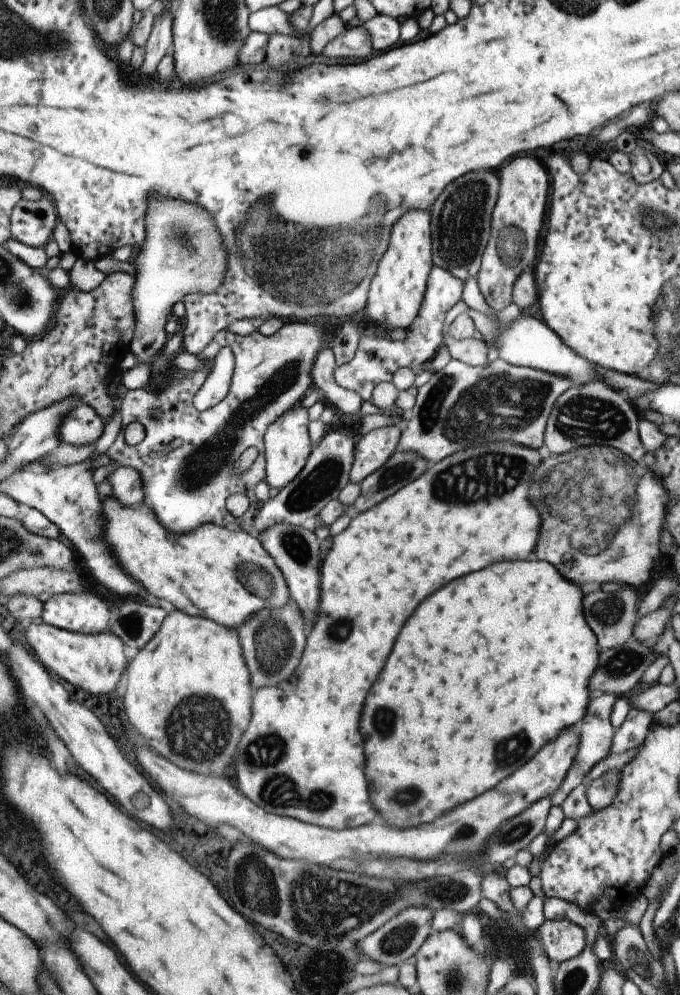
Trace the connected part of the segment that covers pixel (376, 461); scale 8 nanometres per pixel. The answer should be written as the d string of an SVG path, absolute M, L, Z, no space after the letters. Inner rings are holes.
M389 426L363 434L357 442L357 456L351 482L361 486L369 476L385 468L385 464L389 464L389 460L399 450L401 438L403 438L401 426Z

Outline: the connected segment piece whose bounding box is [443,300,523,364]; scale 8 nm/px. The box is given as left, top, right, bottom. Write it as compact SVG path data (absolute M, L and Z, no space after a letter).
M457 302L449 312L447 312L447 318L445 318L445 324L443 324L443 336L447 336L447 332L451 330L451 324L455 322L455 318L459 314L471 314L475 324L477 324L477 330L483 334L483 340L487 340L487 346L489 346L489 360L487 364L495 362L497 358L501 358L501 348L499 348L499 338L503 334L503 328L509 328L511 324L519 322L523 318L523 308L519 304L511 304L509 308L501 310L501 312L491 312L491 314L485 314L485 312L479 312L479 310L473 310L473 308L467 308L467 302Z

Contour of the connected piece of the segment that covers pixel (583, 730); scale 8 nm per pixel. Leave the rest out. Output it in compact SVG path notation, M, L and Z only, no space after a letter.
M593 694L591 696L591 702L587 706L587 714L581 718L581 722L577 724L577 732L579 732L579 738L581 738L581 744L579 744L579 750L575 754L575 760L561 784L561 788L551 796L553 800L553 806L561 806L563 800L569 796L569 792L581 784L585 784L587 780L587 774L589 770L603 758L607 758L611 754L611 746L613 746L613 736L615 736L615 728L611 726L609 722L609 714L611 714L611 708L615 704L615 694Z

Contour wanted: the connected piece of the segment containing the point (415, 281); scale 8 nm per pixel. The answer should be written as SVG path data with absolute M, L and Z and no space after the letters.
M413 210L405 214L393 228L389 252L381 260L381 268L371 284L367 308L369 318L383 330L403 328L407 332L409 328L413 328L425 304L433 268L433 214L425 210Z

